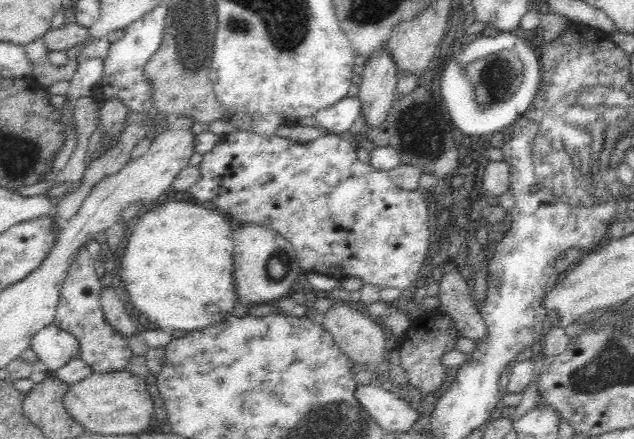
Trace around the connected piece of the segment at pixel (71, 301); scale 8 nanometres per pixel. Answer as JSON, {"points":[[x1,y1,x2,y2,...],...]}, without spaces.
{"points":[[96,239,89,241,79,249,79,254,73,261,63,284,53,320,53,323,61,330,69,332,79,341,77,356,91,367,93,373,123,370,132,357,129,341,105,320,100,303,103,286,101,286,101,278,95,273,95,264,103,250,106,250,105,246,99,245]]}

